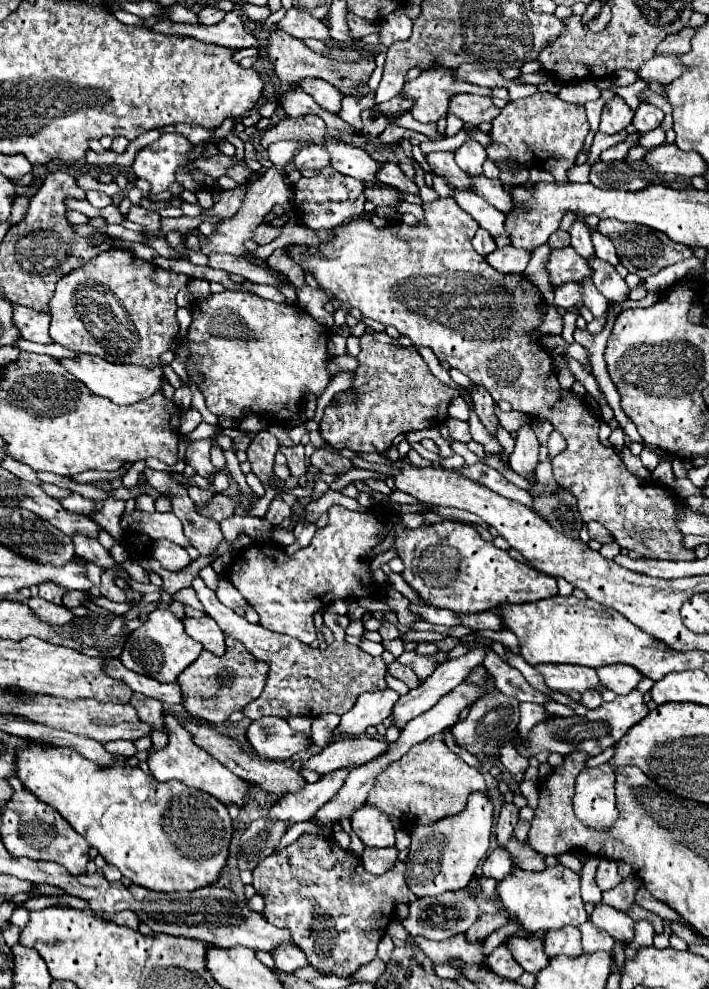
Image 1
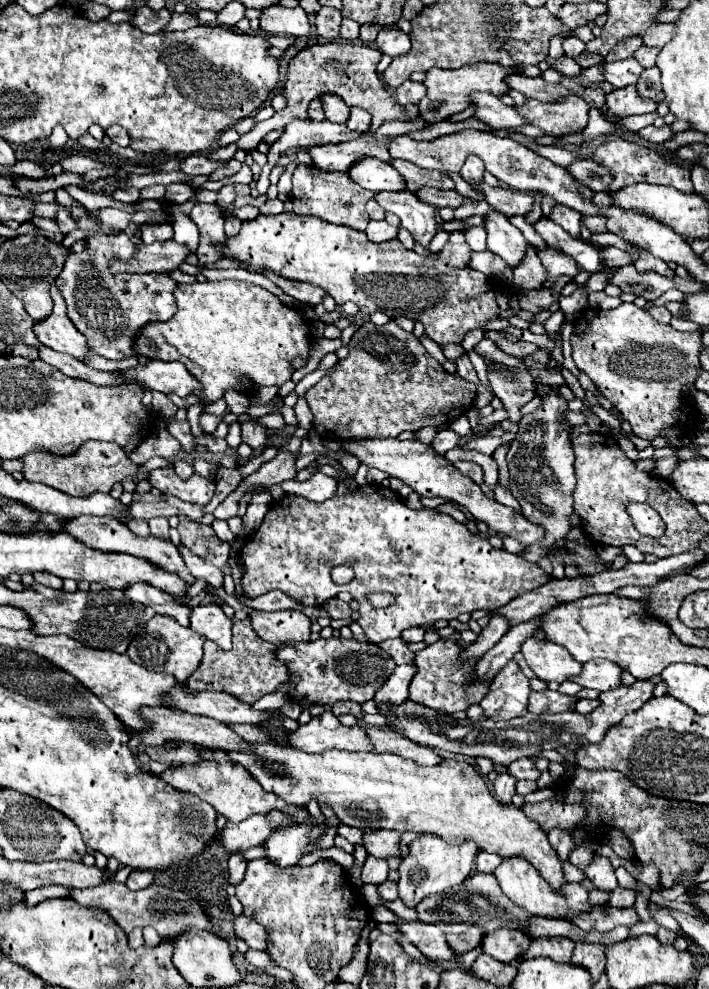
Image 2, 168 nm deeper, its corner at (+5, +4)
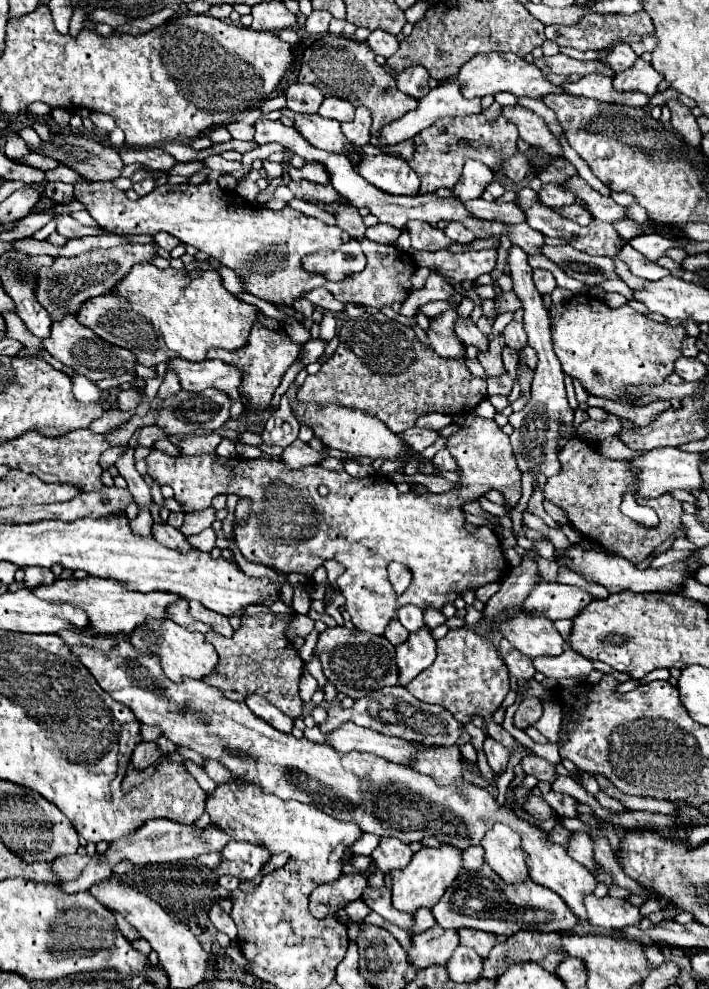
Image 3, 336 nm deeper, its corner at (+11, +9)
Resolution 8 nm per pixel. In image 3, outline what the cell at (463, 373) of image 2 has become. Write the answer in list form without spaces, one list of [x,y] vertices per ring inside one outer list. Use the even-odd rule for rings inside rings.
[[[448,309],[434,319],[430,319],[430,327],[426,331],[430,347],[444,357],[462,357],[464,349],[458,345],[458,339],[454,335],[454,321],[458,319],[458,313],[454,309]]]

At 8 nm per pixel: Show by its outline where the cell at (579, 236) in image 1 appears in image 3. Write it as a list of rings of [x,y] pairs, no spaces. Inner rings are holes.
[[[560,183],[542,185],[542,189],[538,191],[538,197],[548,207],[564,207],[564,205],[572,205],[576,201],[574,195],[570,195],[568,191],[562,191],[562,185]]]

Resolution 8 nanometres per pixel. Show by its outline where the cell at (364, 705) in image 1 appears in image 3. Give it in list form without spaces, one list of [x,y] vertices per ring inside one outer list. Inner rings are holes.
[[[426,625],[408,635],[406,643],[396,647],[396,661],[400,669],[398,685],[410,683],[418,673],[430,667],[436,659],[436,639],[432,637],[432,629]]]

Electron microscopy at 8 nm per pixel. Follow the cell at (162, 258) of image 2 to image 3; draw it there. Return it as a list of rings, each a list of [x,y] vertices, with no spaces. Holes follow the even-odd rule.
[[[122,245],[114,249],[92,249],[76,257],[54,257],[50,267],[42,267],[36,273],[36,299],[52,321],[62,321],[64,315],[76,315],[86,299],[112,291],[134,263],[150,261],[154,255],[156,249],[152,245]]]

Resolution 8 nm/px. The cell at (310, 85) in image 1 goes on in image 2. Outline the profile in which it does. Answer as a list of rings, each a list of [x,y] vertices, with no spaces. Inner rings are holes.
[[[320,96],[320,102],[322,102],[322,108],[324,108],[324,114],[330,122],[346,122],[348,116],[350,116],[350,108],[348,104],[344,104],[344,100],[340,100],[340,96]]]

